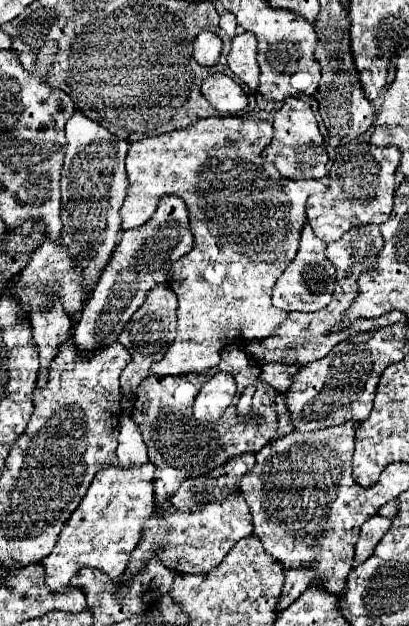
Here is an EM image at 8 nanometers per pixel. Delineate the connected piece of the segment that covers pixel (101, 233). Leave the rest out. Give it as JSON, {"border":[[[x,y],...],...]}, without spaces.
{"border":[[[80,111],[66,123],[66,155],[62,165],[62,241],[68,253],[82,267],[82,285],[86,291],[92,291],[96,281],[100,279],[104,267],[110,261],[110,255],[122,235],[120,223],[120,207],[130,187],[124,159],[128,151],[128,143],[100,123],[88,119]]]}

